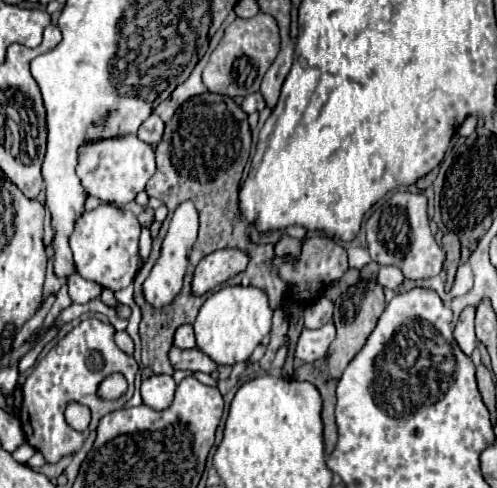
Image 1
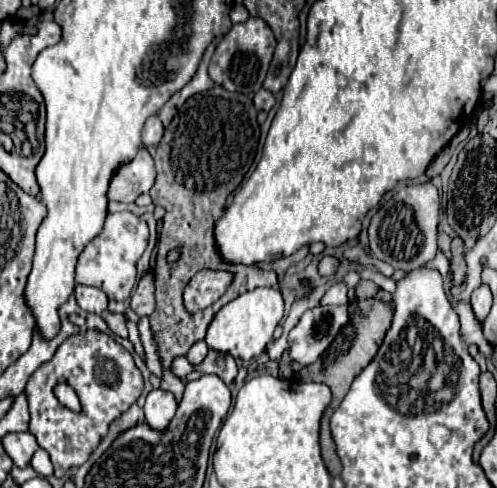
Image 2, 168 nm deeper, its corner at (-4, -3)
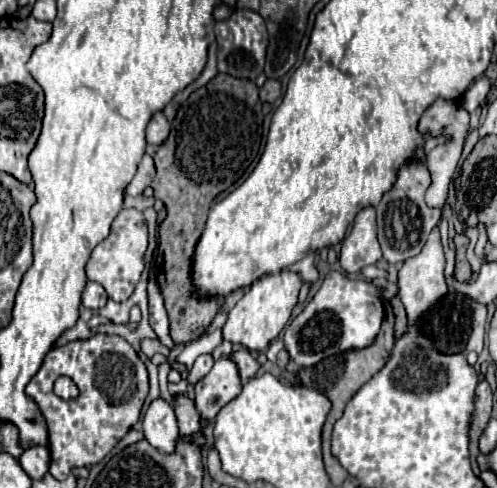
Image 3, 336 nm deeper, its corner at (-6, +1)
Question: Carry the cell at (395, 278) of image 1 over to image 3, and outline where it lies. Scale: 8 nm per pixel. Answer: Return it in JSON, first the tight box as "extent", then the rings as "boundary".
{"extent":[340,206,382,274],"boundary":[[[368,206],[356,214],[352,232],[342,242],[340,264],[344,272],[352,274],[368,264],[376,264],[380,258],[382,250],[376,238],[376,210]]]}

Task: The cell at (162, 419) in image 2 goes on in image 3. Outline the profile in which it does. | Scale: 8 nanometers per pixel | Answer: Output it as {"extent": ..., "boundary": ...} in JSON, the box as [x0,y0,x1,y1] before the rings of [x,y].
{"extent":[142,398,178,454],"boundary":[[[158,398],[150,404],[144,422],[142,422],[144,438],[156,448],[162,450],[162,454],[172,454],[174,446],[178,444],[178,424],[174,408]]]}

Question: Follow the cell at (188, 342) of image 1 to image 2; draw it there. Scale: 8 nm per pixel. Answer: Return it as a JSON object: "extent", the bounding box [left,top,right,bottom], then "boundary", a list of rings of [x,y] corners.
{"extent":[186,340,208,364],"boundary":[[[200,340],[200,342],[194,342],[194,344],[190,346],[190,350],[188,350],[186,358],[188,358],[192,364],[198,364],[198,362],[202,362],[202,360],[204,360],[206,352],[208,352],[208,346],[206,346],[206,342],[204,342],[204,340]]]}

